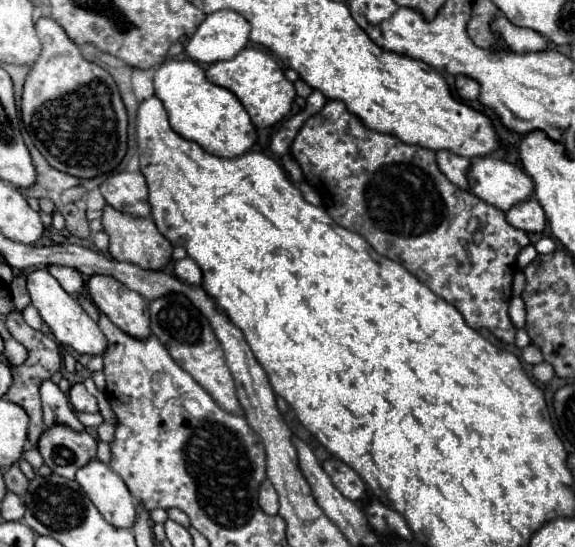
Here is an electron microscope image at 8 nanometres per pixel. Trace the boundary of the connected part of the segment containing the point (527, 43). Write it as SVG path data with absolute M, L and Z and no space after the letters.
M495 17L491 21L491 31L501 37L505 47L513 53L537 53L547 49L547 39L527 27L517 27L505 17Z

